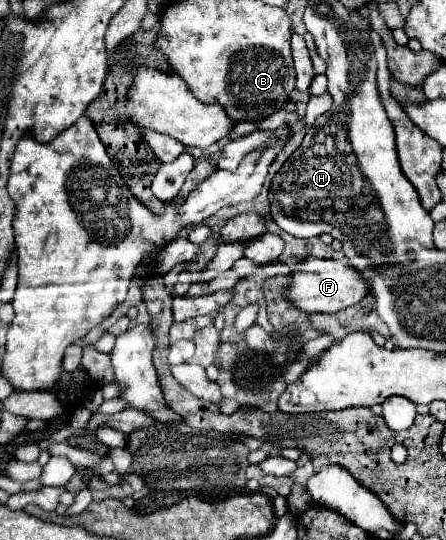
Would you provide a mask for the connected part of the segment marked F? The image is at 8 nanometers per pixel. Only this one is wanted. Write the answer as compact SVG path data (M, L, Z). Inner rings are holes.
M305 258L305 262L297 264L297 272L291 276L291 288L287 290L287 298L301 308L303 312L339 312L363 300L369 294L369 284L353 266L341 260L323 260L323 258Z

